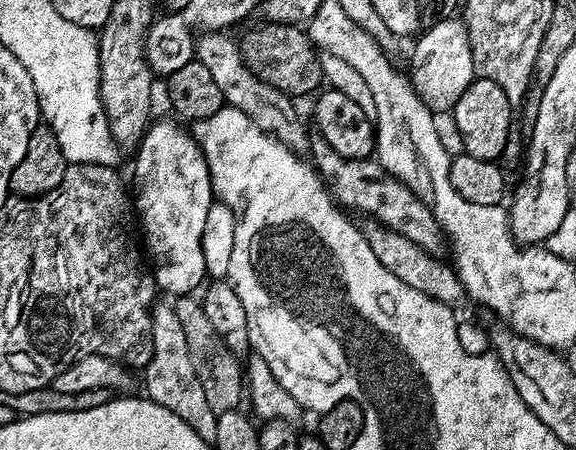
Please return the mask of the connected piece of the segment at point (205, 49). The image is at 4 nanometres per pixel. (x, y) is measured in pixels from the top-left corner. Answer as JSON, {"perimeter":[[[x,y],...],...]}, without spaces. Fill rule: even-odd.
{"perimeter":[[[206,31],[198,34],[194,40],[194,58],[210,70],[215,85],[223,93],[226,104],[247,113],[249,119],[261,131],[265,131],[280,140],[293,152],[305,155],[309,153],[309,131],[305,129],[293,103],[294,100],[270,83],[263,82],[248,66],[241,56],[240,46],[225,31]]]}

